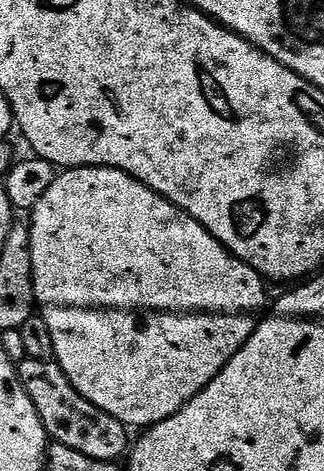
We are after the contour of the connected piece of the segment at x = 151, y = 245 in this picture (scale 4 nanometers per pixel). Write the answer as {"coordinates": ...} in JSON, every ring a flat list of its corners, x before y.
{"coordinates":[[88,165,82,169,67,169,58,172,55,183,51,183,51,187,47,190,47,195,43,195,43,199,39,199,39,203,31,210,33,221,28,222,29,234,31,235,31,263,33,264,33,296,35,298,36,308,39,310,39,317,45,320,45,329,49,332,49,337,53,340,53,353,58,365,61,366,63,372,67,375,67,379,73,384,87,400,95,403,95,407,99,407,103,411,107,411,107,415,111,415,115,419,119,419,126,427,134,427,133,425,141,425,140,427,148,427,150,425,158,425,163,423,163,419,167,419,171,415,175,415,183,408,188,401,195,399,195,395,199,395,199,391,203,391,211,383,211,379,215,379,215,375,219,375,219,371,223,371,223,367,229,362,233,356,241,350,247,343,249,336,257,330,257,322,259,318,266,312,267,301,265,305,265,285,266,278,254,271,247,263,243,263,238,257,234,257,225,246,215,240,209,232,189,213,185,213,177,205,172,205,162,193,156,193,151,187,147,187,143,182,137,181,130,173,124,173,122,169,108,169,102,165]]}

